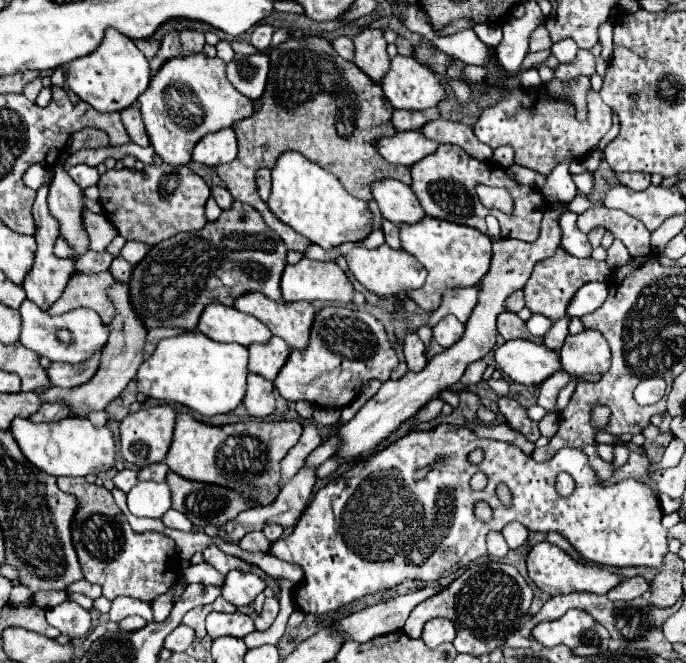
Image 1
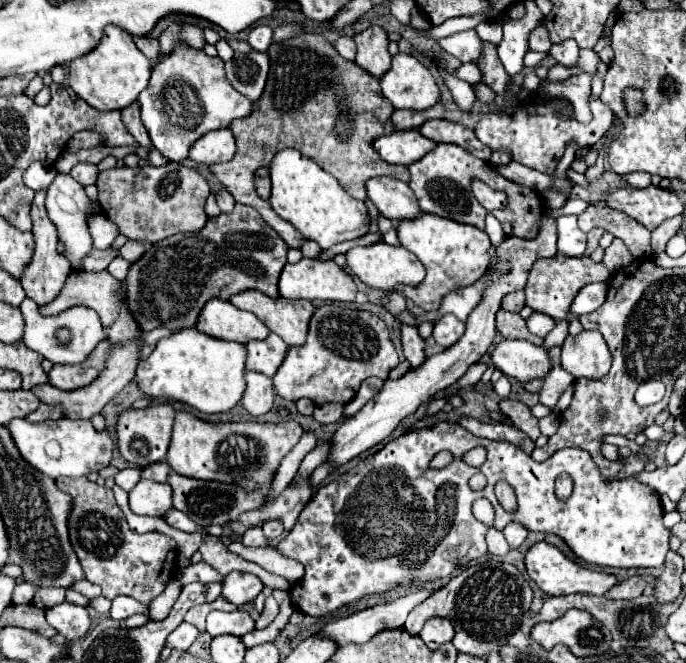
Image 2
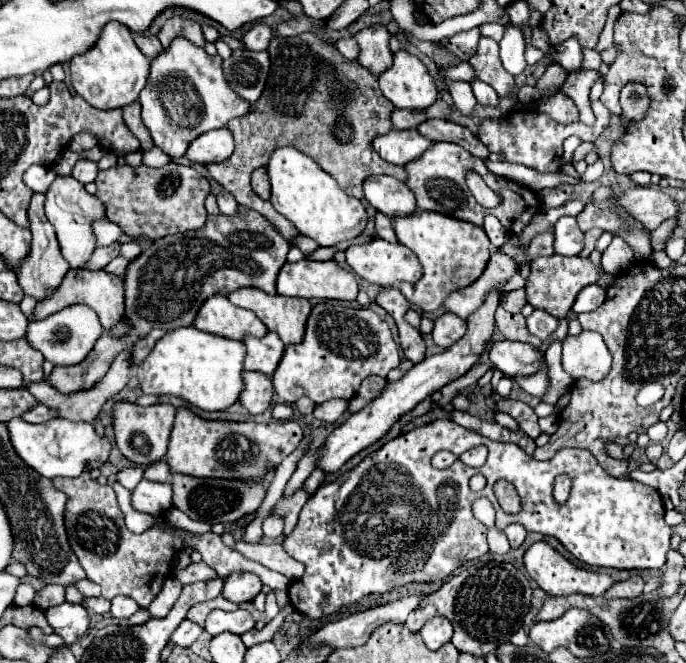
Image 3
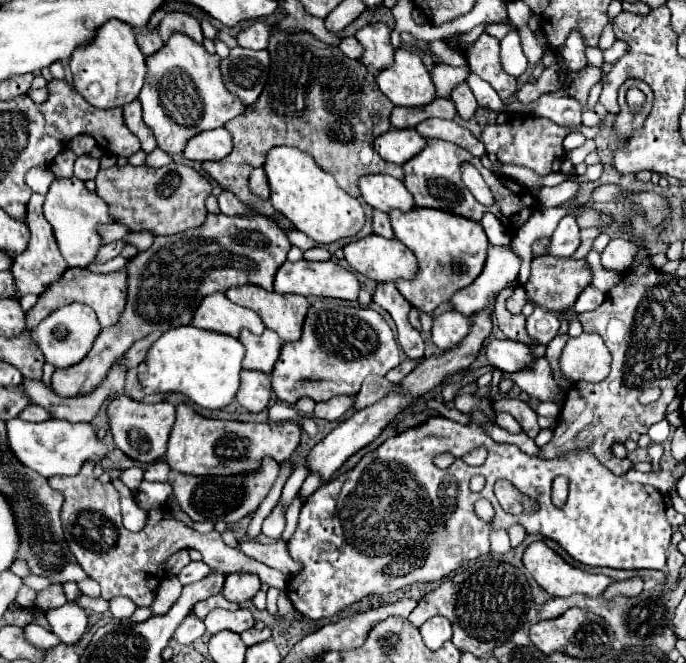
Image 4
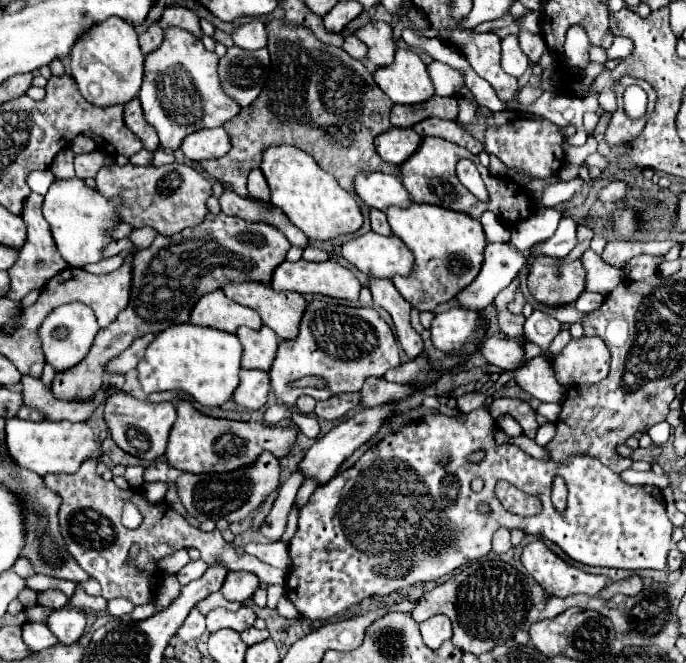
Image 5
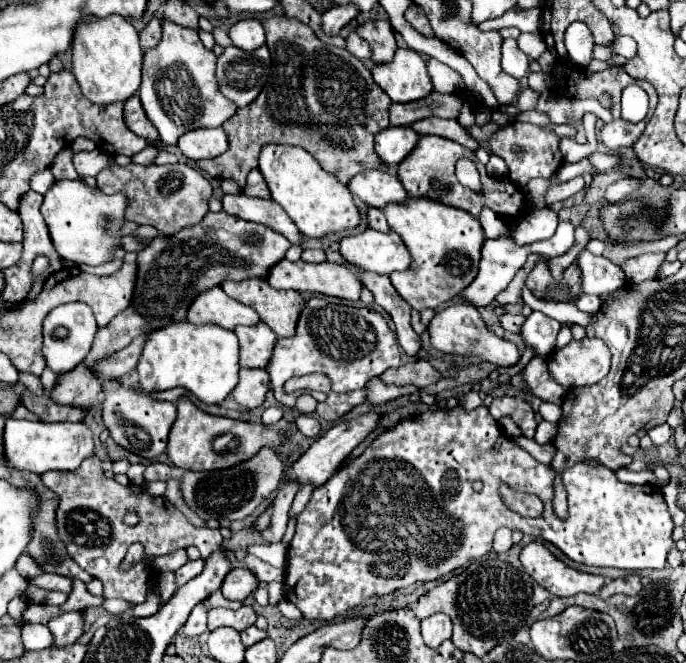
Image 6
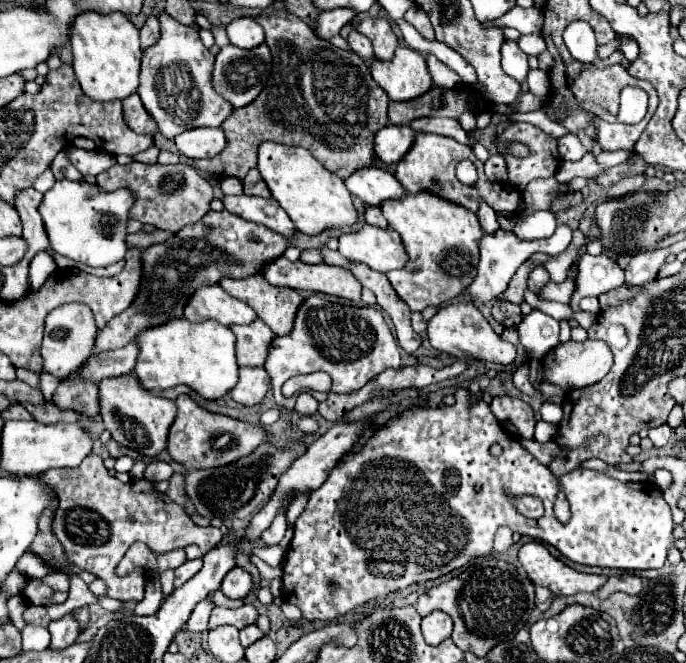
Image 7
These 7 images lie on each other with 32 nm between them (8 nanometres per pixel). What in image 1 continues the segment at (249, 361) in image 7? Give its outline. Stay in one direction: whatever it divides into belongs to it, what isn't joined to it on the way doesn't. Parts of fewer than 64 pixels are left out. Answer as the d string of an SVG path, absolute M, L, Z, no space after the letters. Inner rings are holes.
M272 336L272 340L268 344L252 344L248 350L250 350L248 370L264 376L270 382L274 382L276 374L286 364L286 360L292 352L292 348L278 336Z

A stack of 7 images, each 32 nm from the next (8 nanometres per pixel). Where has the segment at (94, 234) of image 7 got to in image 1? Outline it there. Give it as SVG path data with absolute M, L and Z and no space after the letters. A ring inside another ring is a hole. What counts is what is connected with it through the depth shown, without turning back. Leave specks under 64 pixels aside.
M58 160L54 166L54 180L50 184L48 206L52 216L56 216L56 220L60 222L60 234L74 248L76 256L88 252L88 236L82 226L82 198L84 192L74 184L74 180Z

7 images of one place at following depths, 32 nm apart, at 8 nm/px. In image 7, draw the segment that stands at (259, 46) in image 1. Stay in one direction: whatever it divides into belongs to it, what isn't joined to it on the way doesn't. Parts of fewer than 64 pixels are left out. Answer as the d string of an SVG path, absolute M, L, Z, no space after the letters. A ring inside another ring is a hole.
M238 18L232 20L226 28L228 38L234 46L240 46L244 50L252 50L264 42L264 30L262 26L252 18Z

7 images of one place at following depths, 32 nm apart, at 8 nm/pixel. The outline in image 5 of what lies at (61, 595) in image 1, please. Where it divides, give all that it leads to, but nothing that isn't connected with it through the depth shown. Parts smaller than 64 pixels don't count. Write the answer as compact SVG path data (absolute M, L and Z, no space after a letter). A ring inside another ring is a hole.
M50 588L38 596L38 604L46 606L46 608L62 608L66 602L68 602L66 594L58 588Z

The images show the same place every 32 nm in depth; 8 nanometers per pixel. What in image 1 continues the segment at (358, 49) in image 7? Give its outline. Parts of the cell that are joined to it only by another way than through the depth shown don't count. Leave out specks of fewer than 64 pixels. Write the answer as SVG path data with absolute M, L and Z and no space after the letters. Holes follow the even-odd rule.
M338 36L332 40L332 48L338 52L338 56L342 56L344 60L352 60L354 56L354 44L348 36Z

